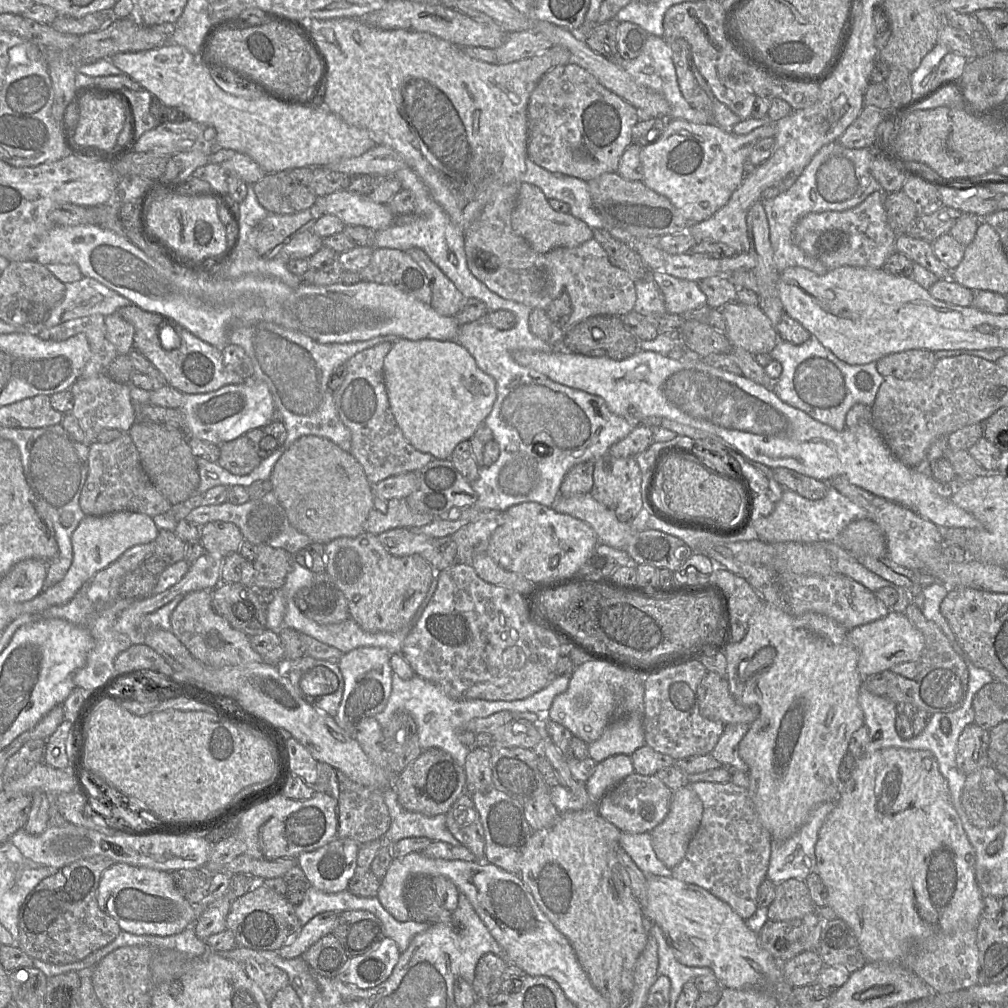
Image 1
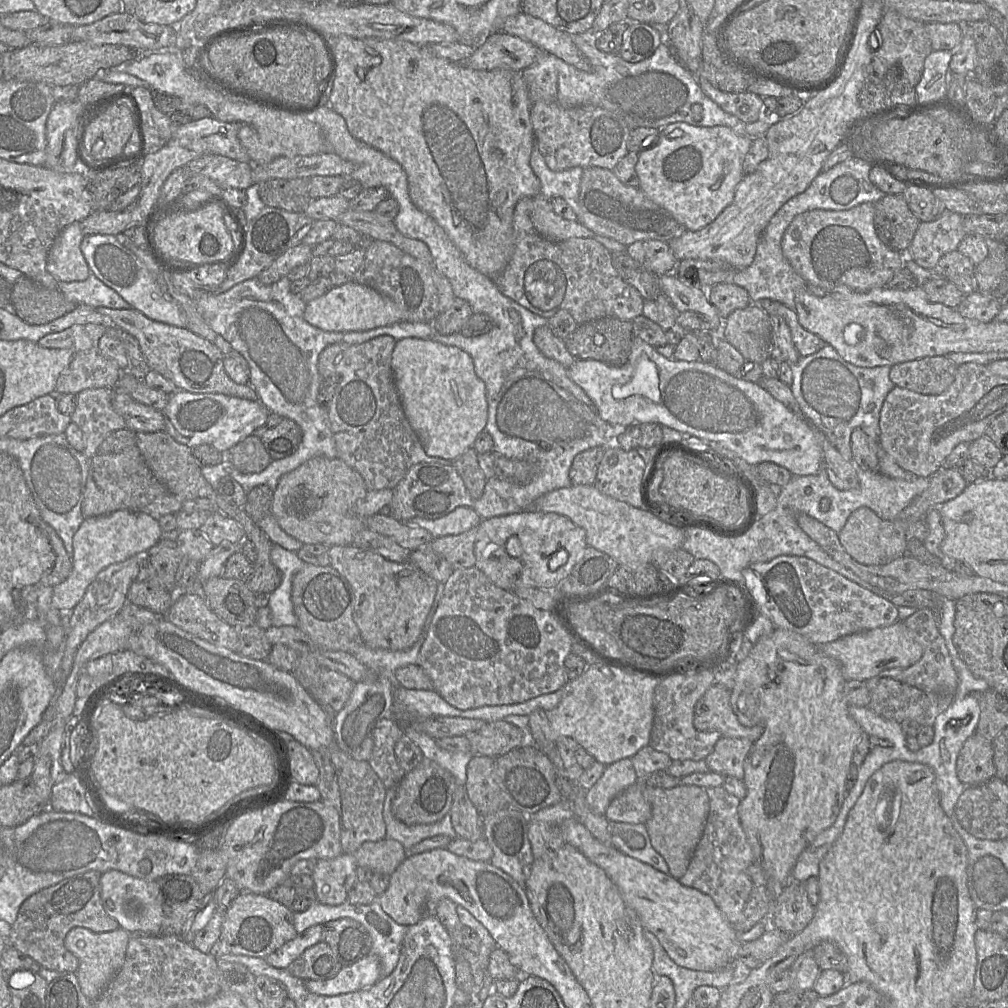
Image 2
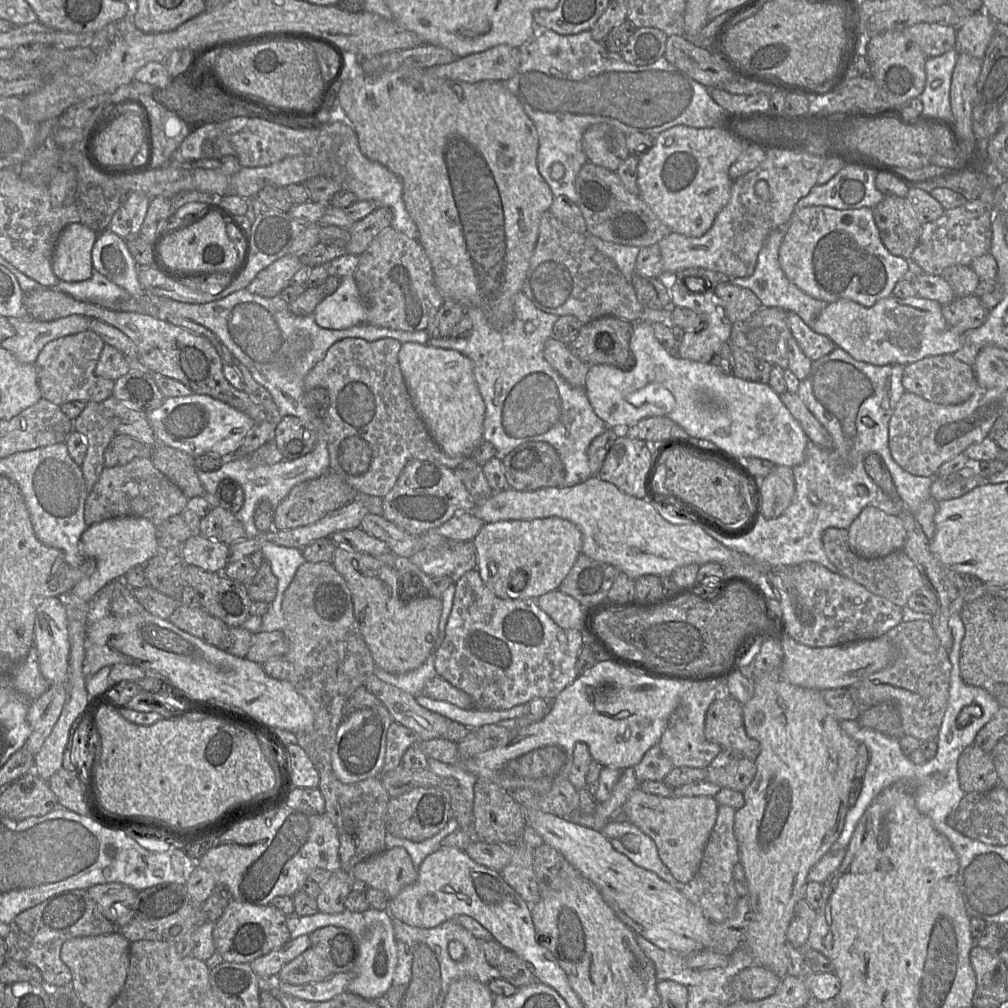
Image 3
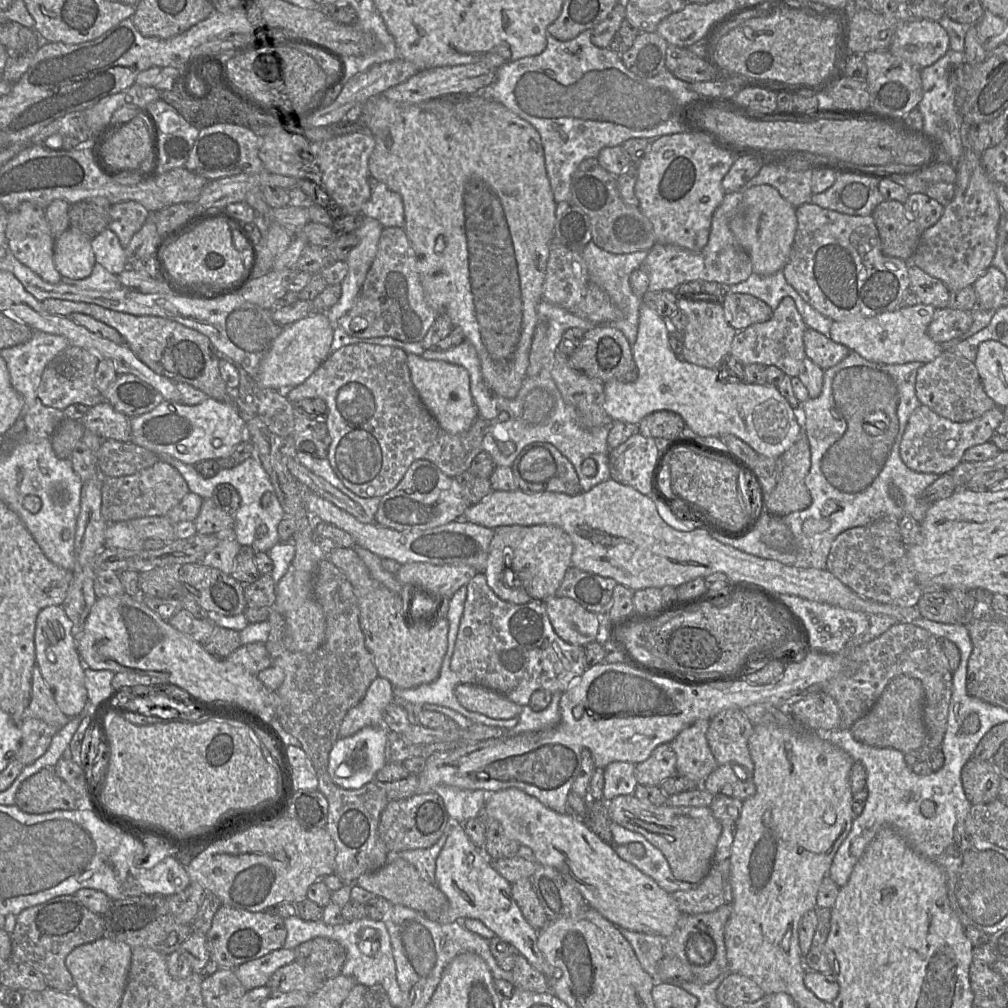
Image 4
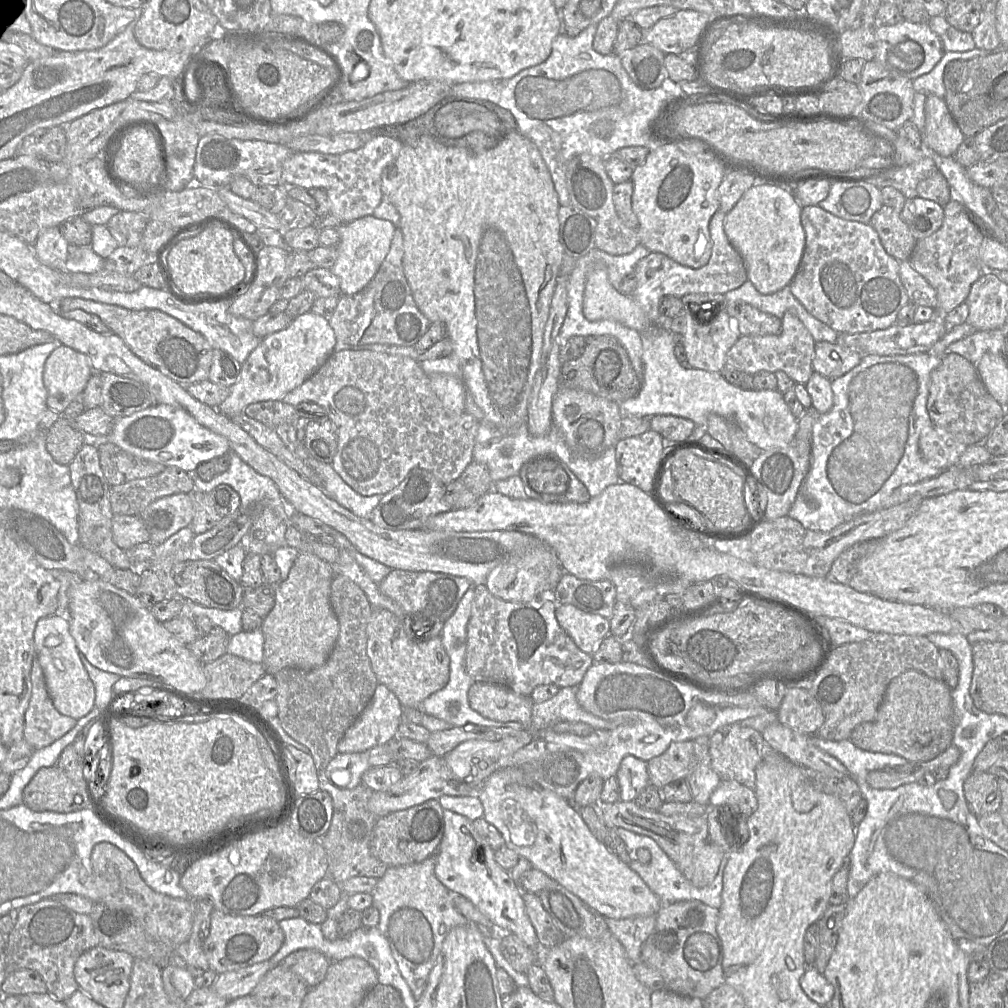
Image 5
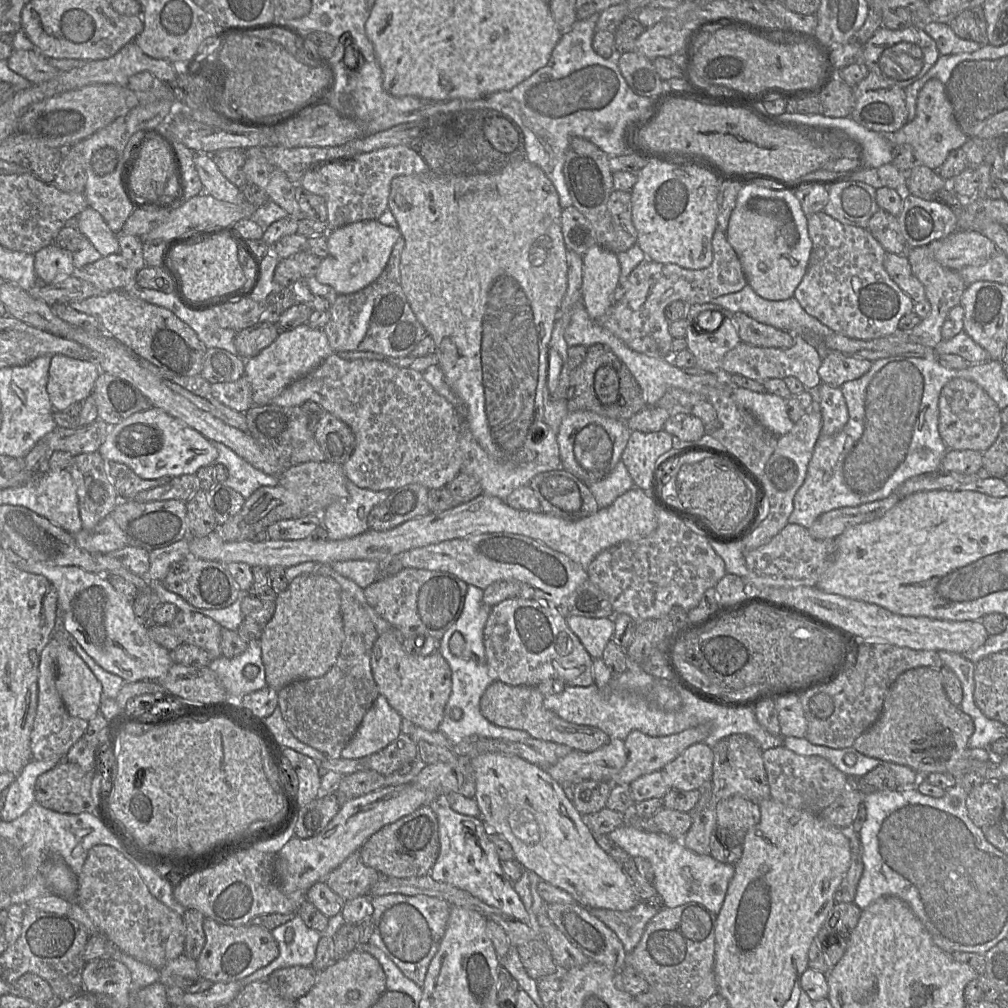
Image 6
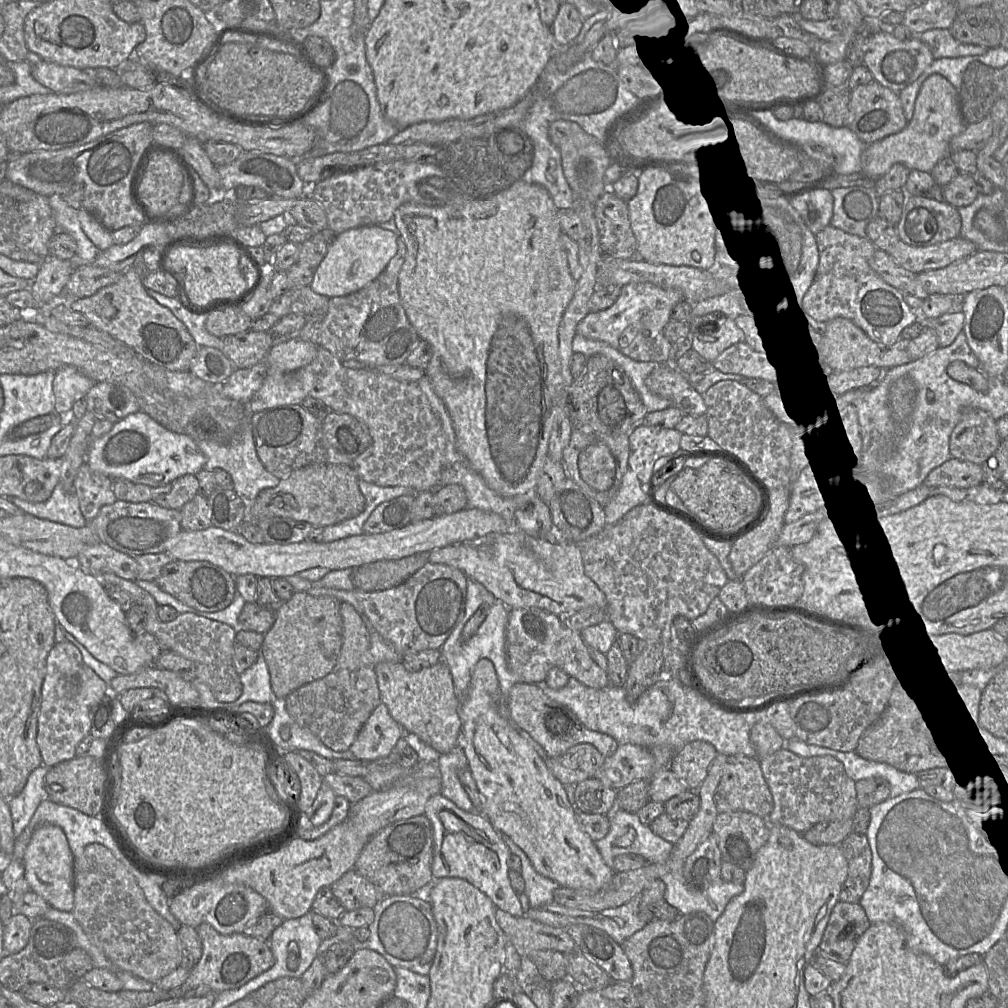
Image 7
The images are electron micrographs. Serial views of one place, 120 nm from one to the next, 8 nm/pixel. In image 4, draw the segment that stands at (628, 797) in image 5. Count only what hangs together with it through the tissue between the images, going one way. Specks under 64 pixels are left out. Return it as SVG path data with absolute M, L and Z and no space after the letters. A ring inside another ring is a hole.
M613 762L604 769L603 800L610 802L621 795L634 795L638 785L635 765L629 762Z

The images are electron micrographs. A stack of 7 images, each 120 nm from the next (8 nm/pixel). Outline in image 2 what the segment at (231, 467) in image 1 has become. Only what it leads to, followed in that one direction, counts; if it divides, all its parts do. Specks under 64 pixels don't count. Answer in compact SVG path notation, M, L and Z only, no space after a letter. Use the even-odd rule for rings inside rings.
M255 435L230 448L225 453L225 459L244 474L258 474L273 461L261 439Z

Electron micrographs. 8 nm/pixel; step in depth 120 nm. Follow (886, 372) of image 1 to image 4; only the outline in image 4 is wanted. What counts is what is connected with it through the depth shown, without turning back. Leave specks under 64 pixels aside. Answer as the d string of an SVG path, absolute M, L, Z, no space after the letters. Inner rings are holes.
M944 350L917 372L915 392L921 404L953 422L967 422L982 416L996 406L985 393L974 362L951 350Z

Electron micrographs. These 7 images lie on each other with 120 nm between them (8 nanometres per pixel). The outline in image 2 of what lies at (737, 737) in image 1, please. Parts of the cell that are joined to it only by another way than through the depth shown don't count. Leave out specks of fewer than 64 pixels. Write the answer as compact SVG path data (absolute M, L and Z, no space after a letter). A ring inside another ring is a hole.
M721 736L712 752L705 758L709 771L724 777L744 778L744 761L753 741Z

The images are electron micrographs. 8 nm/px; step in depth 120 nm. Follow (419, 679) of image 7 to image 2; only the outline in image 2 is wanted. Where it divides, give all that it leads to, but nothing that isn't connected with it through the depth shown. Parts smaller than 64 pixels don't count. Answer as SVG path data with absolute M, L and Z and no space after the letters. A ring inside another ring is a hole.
M354 545L329 547L330 566L350 584L353 620L365 645L374 649L406 650L426 633L435 612L431 608L438 582L409 561L396 563Z

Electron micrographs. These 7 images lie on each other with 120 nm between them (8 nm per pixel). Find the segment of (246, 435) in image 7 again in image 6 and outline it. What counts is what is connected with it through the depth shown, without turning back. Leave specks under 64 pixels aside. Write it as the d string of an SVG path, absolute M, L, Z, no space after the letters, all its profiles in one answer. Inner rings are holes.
M214 445L218 451L215 463L228 469L228 477L222 484L241 494L245 500L260 487L274 487L278 484L278 478L256 469L225 445Z

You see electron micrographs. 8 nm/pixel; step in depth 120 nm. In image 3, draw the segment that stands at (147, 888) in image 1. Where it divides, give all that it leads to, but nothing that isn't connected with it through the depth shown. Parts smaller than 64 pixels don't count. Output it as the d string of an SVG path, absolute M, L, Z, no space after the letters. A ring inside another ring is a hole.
M98 884L90 887L88 892L101 913L116 926L127 924L135 914L138 891L125 884Z

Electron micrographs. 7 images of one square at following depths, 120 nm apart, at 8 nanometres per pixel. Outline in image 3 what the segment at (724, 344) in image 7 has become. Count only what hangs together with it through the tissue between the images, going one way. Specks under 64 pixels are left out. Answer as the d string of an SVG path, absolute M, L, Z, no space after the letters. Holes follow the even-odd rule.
M675 275L667 276L666 281L669 283L672 306L690 309L704 319L703 329L698 330L697 328L684 333L683 340L678 346L680 357L701 363L710 363L712 357L719 351L722 345L729 342L732 333L732 324L723 314L713 292L693 294L682 283L676 281Z

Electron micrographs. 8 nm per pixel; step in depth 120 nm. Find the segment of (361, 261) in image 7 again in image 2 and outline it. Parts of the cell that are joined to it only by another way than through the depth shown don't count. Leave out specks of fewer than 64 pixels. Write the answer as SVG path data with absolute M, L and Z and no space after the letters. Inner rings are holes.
M349 282L332 287L324 295L306 303L304 319L326 332L361 332L404 321L399 306L390 298L364 285Z

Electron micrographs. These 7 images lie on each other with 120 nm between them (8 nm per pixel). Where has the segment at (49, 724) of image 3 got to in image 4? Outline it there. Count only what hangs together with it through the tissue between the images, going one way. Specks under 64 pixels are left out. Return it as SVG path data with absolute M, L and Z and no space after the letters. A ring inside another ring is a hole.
M27 716L19 725L22 736L14 759L26 766L46 752L53 736L59 730L40 719Z

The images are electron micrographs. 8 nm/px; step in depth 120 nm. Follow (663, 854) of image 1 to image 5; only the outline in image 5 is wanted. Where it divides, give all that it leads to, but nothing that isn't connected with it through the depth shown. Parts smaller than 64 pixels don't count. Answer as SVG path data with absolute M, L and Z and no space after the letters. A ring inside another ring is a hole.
M618 801L599 807L601 819L608 829L624 828L652 838L694 886L705 887L715 879L725 852L709 840L705 816L666 816L656 810L646 810L634 801Z

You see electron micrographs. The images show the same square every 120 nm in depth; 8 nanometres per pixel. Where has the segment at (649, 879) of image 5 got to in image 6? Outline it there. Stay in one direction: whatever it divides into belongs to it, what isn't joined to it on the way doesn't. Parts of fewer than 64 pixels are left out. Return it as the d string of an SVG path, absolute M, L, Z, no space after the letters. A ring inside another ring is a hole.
M622 825L608 837L633 858L649 861L654 873L652 886L663 901L663 906L675 908L690 902L702 904L717 915L725 900L728 885L734 876L734 866L715 860L711 855L698 855L684 847L681 840L661 833L646 832Z

